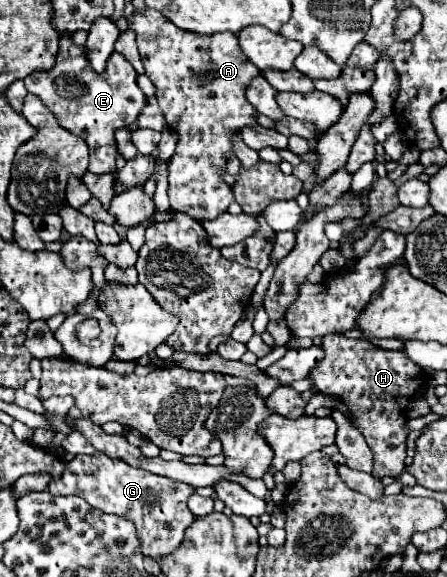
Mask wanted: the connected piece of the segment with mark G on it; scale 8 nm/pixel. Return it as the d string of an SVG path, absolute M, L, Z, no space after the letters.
M102 453L76 455L72 461L66 463L56 493L54 483L58 483L58 479L50 481L48 485L52 495L78 495L104 513L112 513L132 521L136 525L136 535L142 553L154 559L170 555L182 543L184 531L196 519L186 507L188 497L196 491L192 485L162 475L154 475L140 467L132 467L122 459L112 459Z

